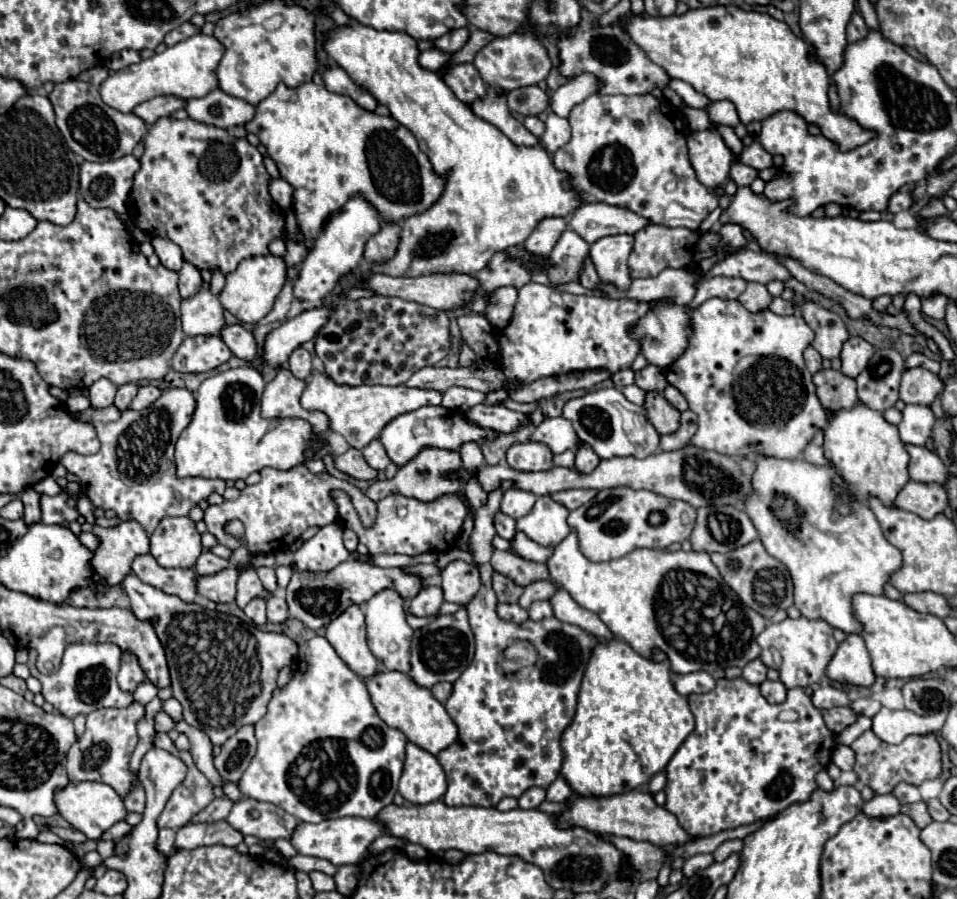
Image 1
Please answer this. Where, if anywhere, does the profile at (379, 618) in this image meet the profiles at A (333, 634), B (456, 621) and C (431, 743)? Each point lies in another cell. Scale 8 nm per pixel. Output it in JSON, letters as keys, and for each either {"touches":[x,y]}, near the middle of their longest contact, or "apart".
{"A":{"touches":[367,643]},"B":{"touches":[409,652]},"C":{"touches":[395,670]}}

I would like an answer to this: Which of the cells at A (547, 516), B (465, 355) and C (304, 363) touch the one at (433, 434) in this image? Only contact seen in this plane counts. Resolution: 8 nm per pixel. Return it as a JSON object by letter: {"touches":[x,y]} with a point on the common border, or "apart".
{"A":"apart","B":"apart","C":"apart"}

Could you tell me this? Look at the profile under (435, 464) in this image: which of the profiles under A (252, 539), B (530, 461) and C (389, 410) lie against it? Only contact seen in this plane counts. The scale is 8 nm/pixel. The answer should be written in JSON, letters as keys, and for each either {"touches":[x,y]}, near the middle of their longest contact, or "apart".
{"A":{"touches":[370,498]},"B":"apart","C":"apart"}

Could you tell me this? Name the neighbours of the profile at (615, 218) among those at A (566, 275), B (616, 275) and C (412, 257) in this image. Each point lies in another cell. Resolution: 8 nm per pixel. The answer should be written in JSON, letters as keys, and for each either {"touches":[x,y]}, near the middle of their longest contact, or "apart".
{"A":{"touches":[580,235]},"B":{"touches":[613,235]},"C":{"touches":[575,209]}}

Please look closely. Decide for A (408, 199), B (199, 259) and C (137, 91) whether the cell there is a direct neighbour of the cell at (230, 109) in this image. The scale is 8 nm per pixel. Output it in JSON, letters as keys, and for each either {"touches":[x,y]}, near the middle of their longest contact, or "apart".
{"A":{"touches":[252,116]},"B":{"touches":[208,124]},"C":{"touches":[204,96]}}

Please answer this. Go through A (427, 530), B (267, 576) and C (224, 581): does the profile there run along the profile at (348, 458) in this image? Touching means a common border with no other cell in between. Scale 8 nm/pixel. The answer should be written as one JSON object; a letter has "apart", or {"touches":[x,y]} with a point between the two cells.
{"A":"apart","B":"apart","C":"apart"}

